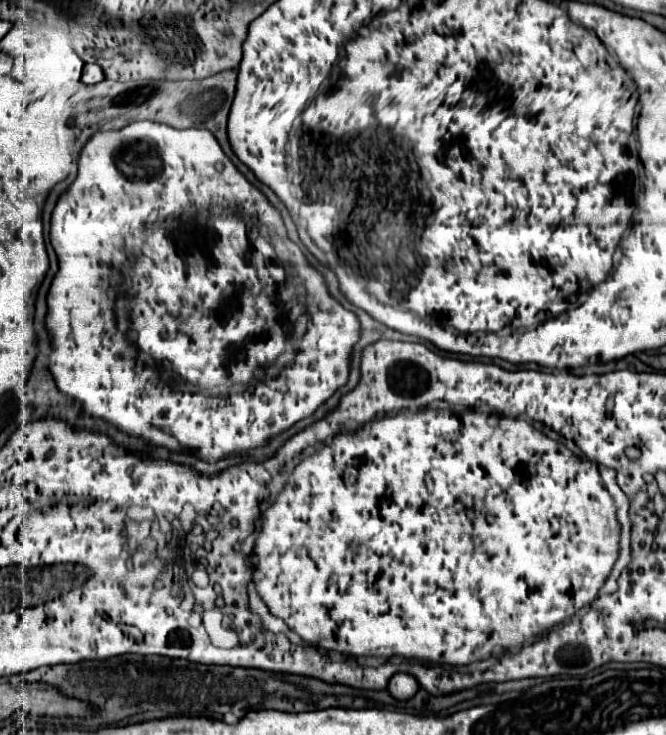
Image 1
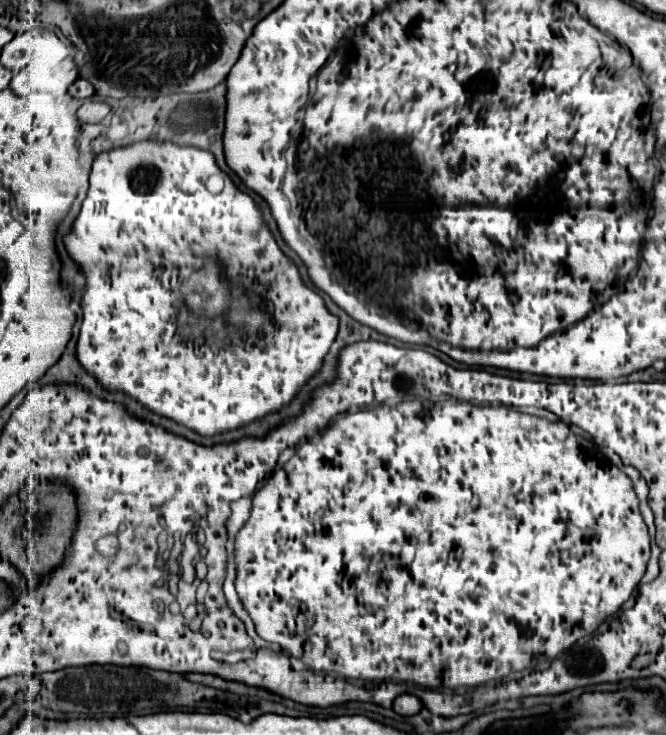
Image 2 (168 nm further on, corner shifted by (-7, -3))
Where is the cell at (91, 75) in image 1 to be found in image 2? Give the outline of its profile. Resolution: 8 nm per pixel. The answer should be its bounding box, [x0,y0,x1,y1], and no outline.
[69,78,95,98]

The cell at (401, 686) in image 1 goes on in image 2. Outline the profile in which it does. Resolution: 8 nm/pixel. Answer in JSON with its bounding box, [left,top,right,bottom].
[393,694,421,716]

